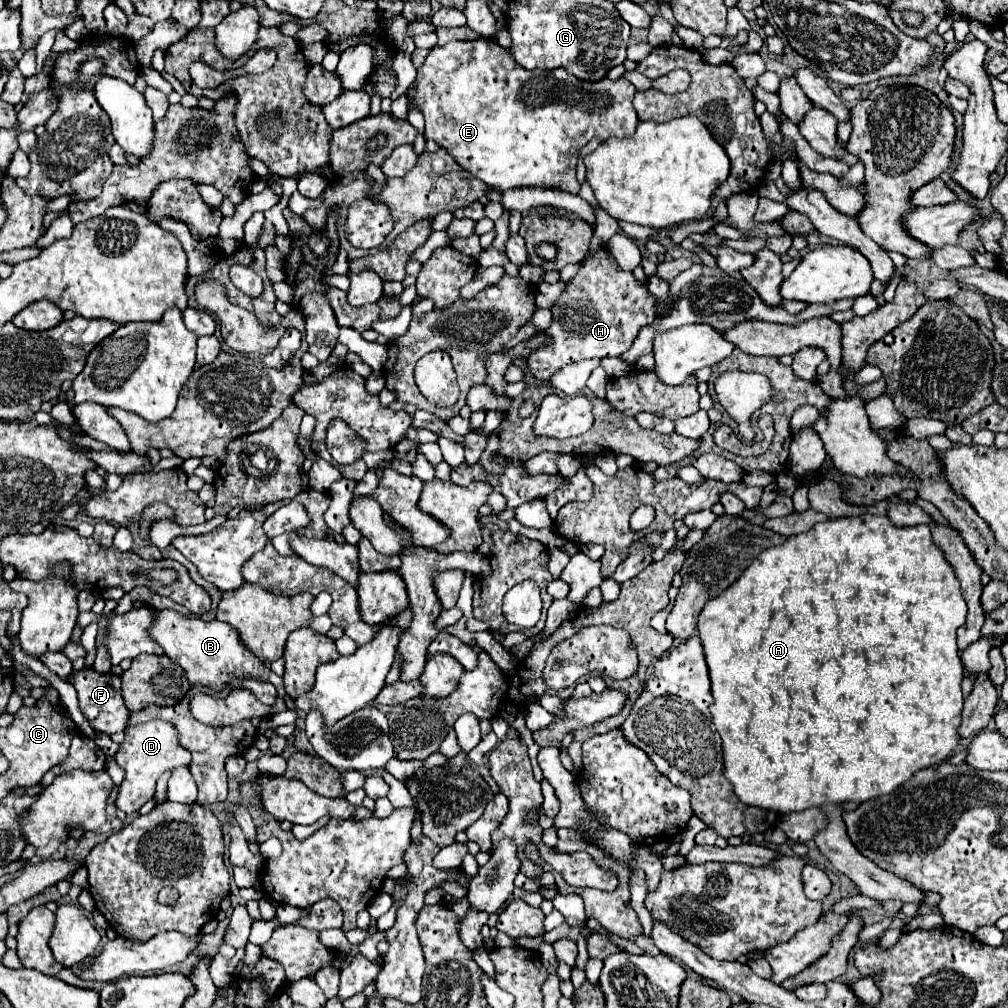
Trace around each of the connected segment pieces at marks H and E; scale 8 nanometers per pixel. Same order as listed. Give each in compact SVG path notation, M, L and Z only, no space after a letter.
M607 249L589 253L577 275L565 285L561 297L553 303L553 323L545 329L545 335L549 335L553 343L535 349L527 357L529 371L535 379L547 381L557 369L569 363L623 355L631 347L639 329L655 321L653 305L655 297L649 289L639 285L633 273L617 269L617 261Z
M473 39L473 41L451 41L445 47L433 47L425 59L425 63L417 69L417 79L415 79L415 93L407 95L409 105L413 99L413 105L423 113L425 117L425 139L433 139L437 141L439 147L443 147L449 155L453 155L453 159L465 167L465 171L469 171L473 177L481 179L487 187L495 187L495 189L515 189L515 187L561 187L563 191L569 193L579 193L579 181L575 179L575 165L579 159L577 147L575 143L587 143L591 141L591 137L601 137L603 141L609 137L627 137L633 135L639 119L637 113L633 109L633 97L635 97L635 87L623 77L619 81L597 81L597 83L585 83L581 79L571 79L571 75L565 69L557 69L557 71L527 71L521 65L517 65L513 61L513 57L509 55L509 51L503 51L497 43L485 43L485 39Z

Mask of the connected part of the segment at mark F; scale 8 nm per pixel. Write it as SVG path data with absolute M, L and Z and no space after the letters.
M83 669L79 673L69 675L69 683L77 691L81 713L85 715L85 719L91 723L91 727L95 731L107 733L107 735L113 735L117 731L125 731L127 719L129 719L129 709L125 707L125 703L121 699L121 679L117 675L109 675L109 673L103 675L93 669Z

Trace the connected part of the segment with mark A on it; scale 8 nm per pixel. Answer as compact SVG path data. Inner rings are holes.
M871 513L837 517L815 523L809 531L797 533L781 545L761 551L731 587L705 603L697 621L697 635L703 645L711 693L715 699L711 705L713 725L723 741L725 777L733 783L735 795L747 805L765 807L779 813L803 811L809 807L819 807L827 801L863 803L897 789L919 769L945 761L959 743L957 729L961 725L963 707L963 663L957 649L957 629L965 623L965 615L967 603L959 591L959 579L953 567L945 561L945 555L933 543L931 529L927 525L895 527L887 515Z

